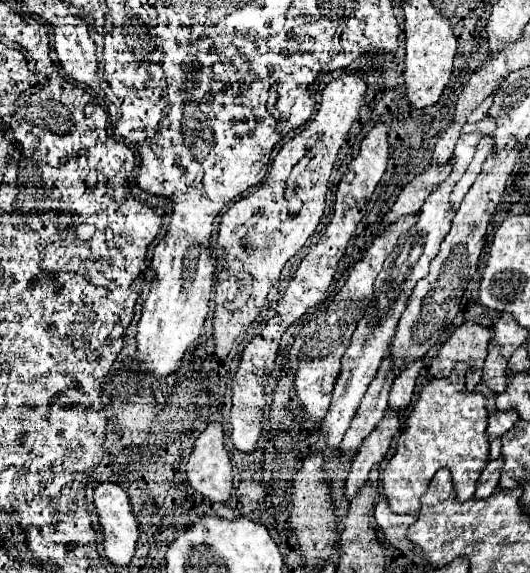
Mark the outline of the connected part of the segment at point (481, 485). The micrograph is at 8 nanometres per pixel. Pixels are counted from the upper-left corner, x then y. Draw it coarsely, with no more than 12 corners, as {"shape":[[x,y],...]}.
{"shape":[[503,457],[487,463],[479,477],[475,499],[499,487]]}

